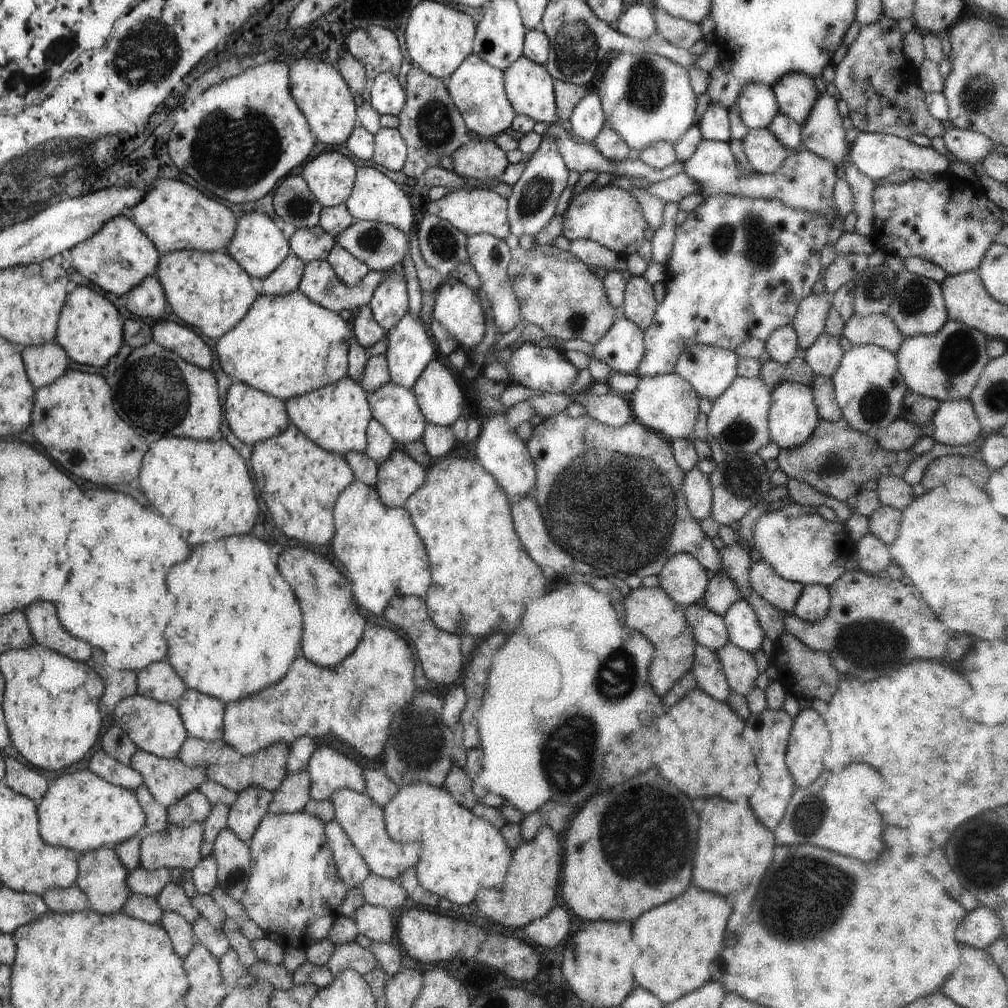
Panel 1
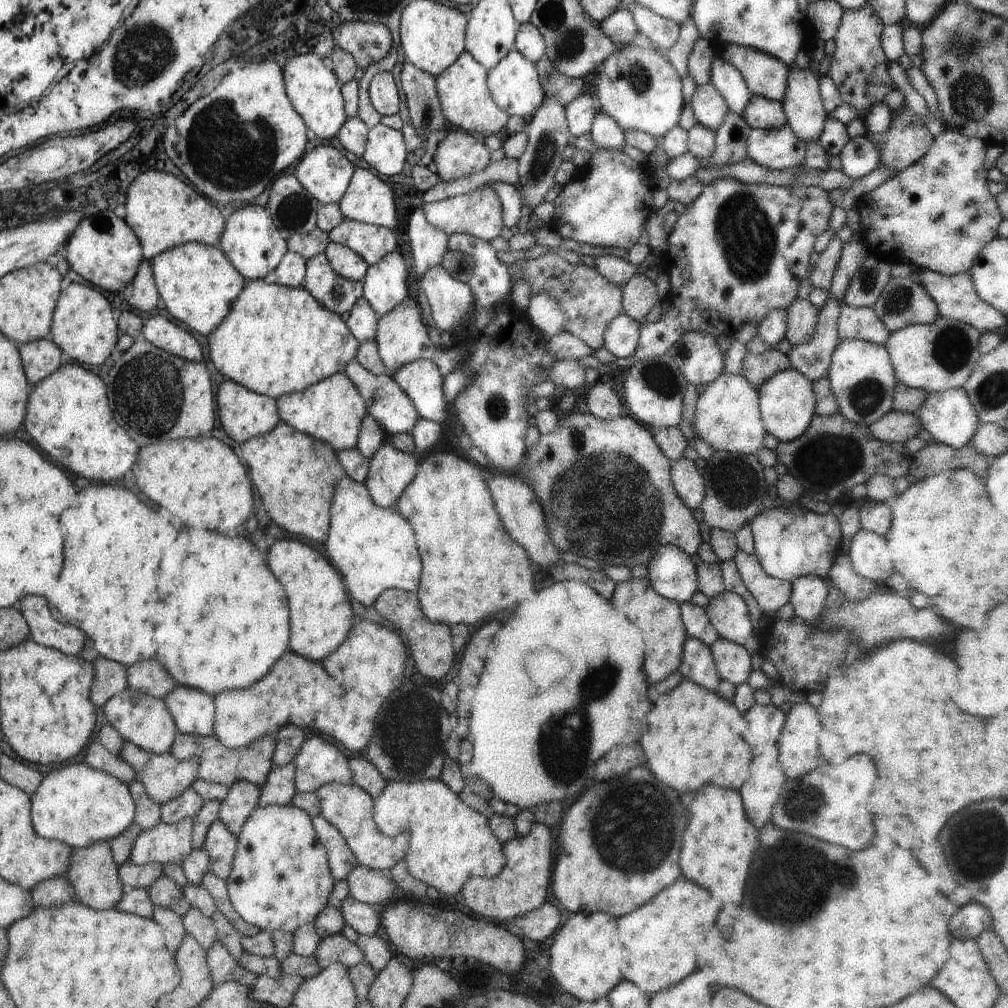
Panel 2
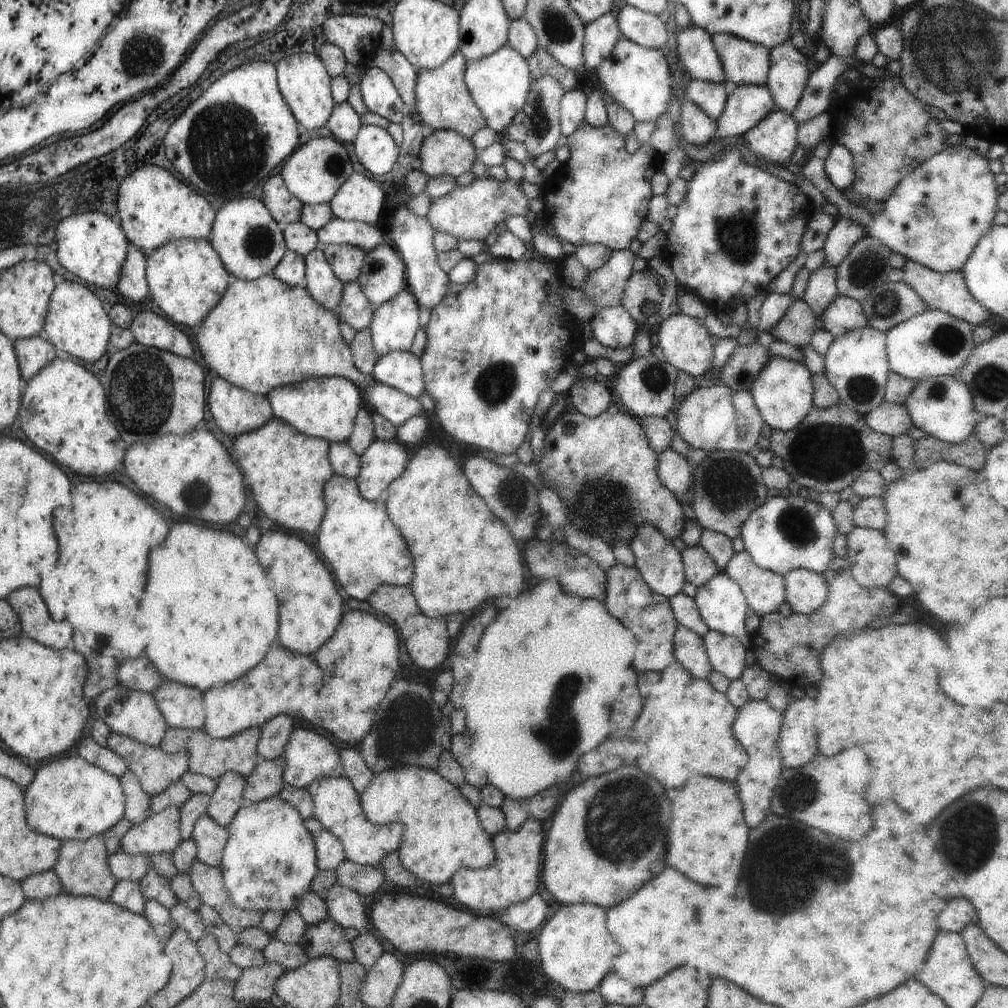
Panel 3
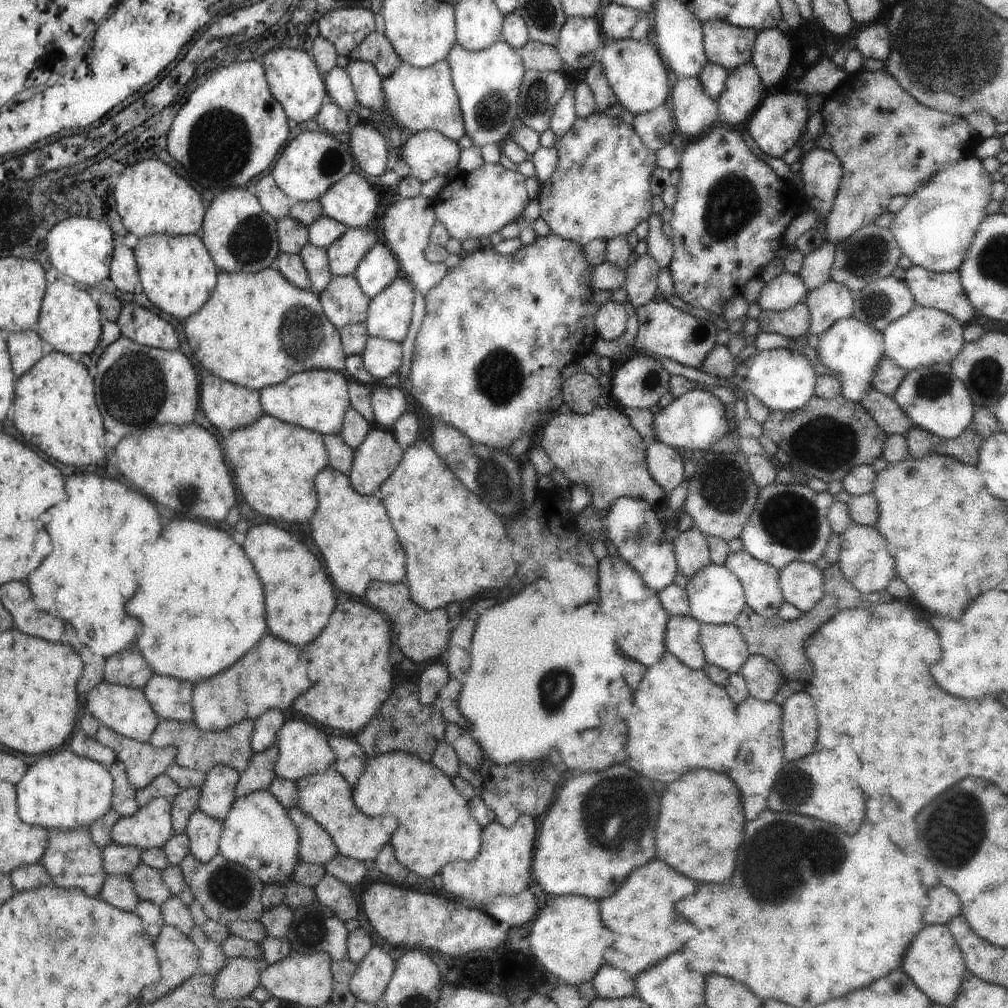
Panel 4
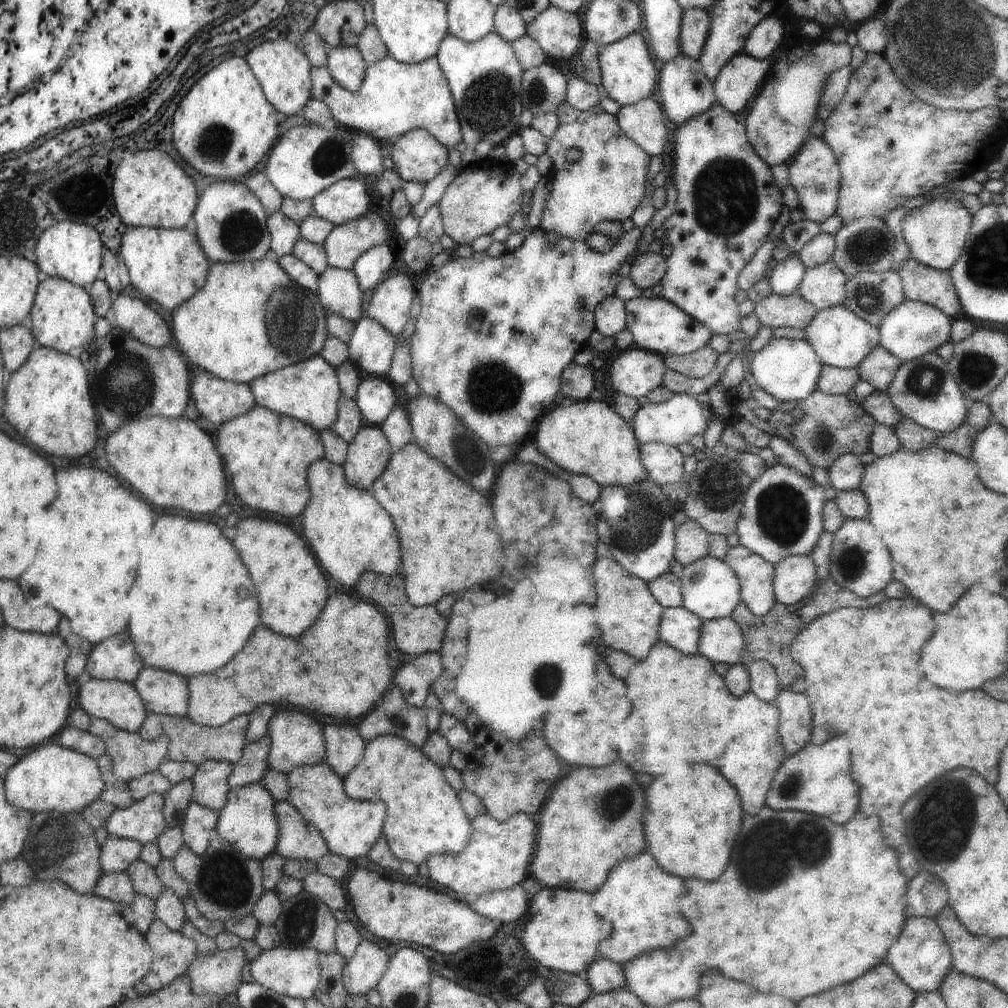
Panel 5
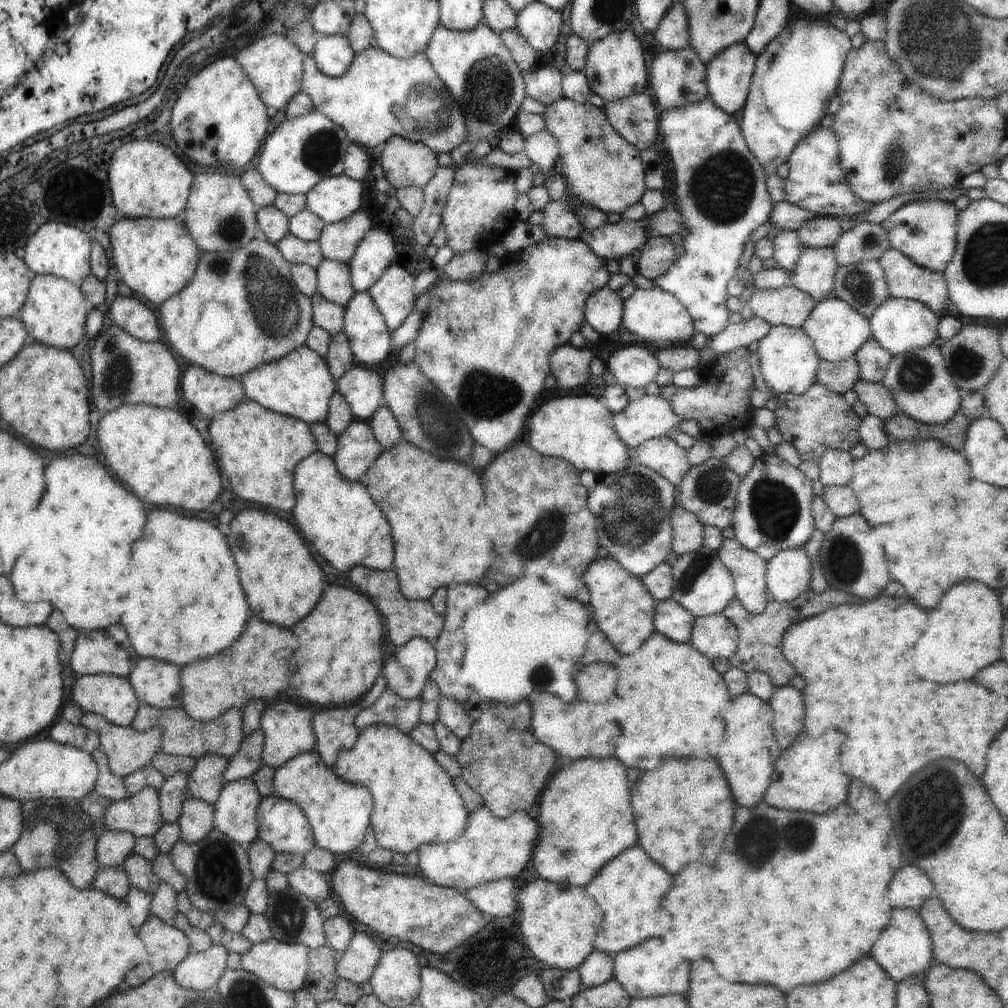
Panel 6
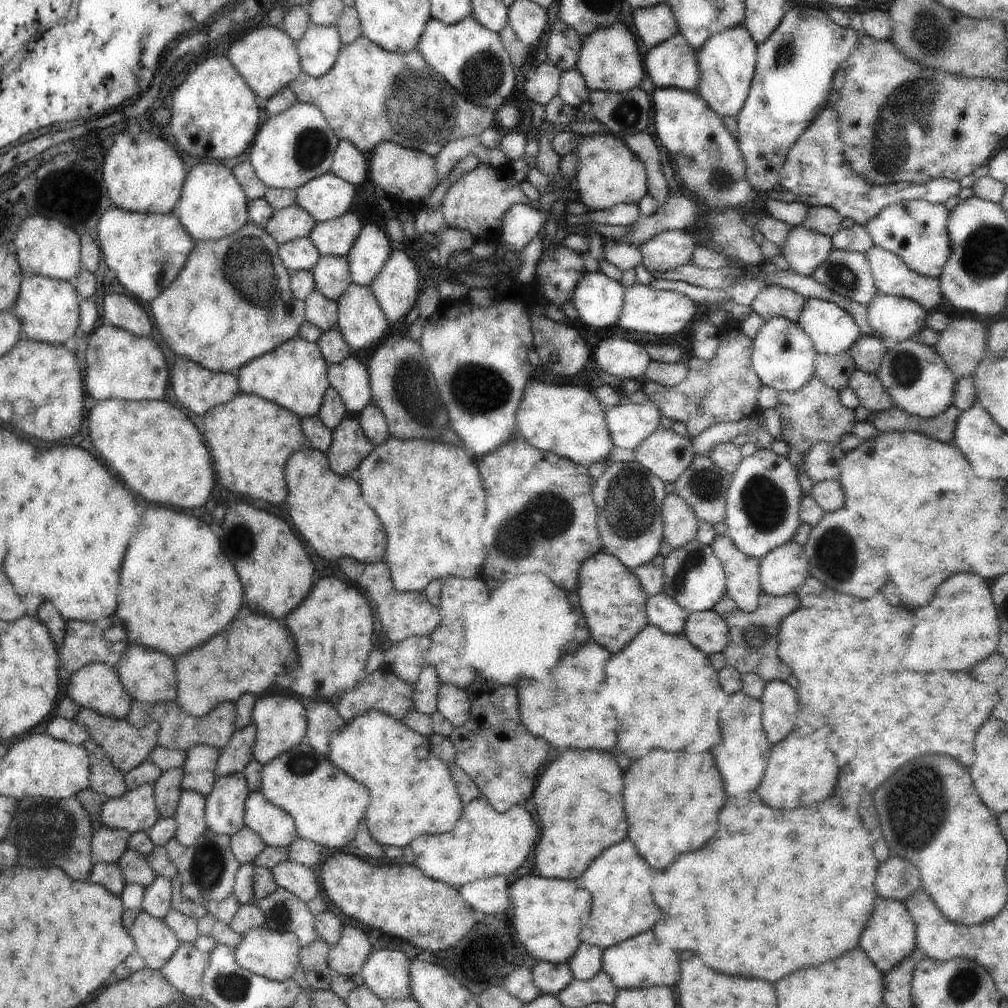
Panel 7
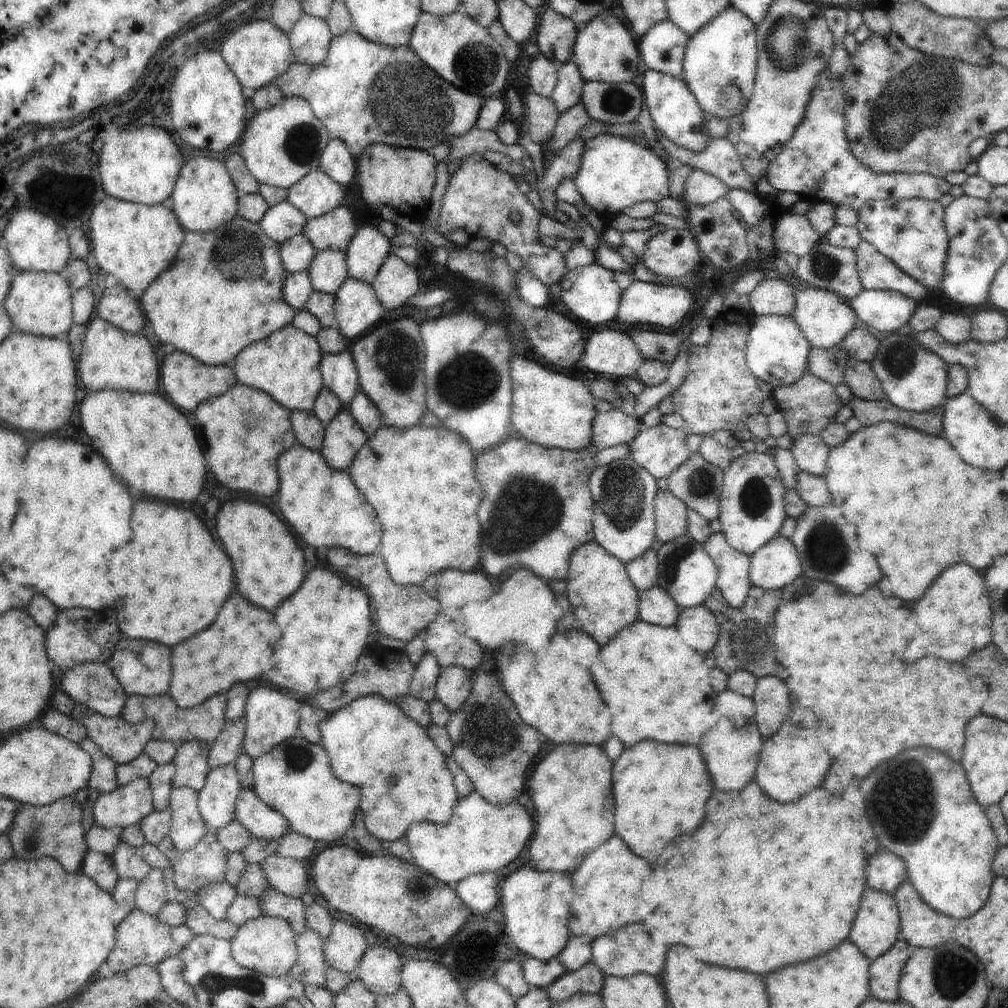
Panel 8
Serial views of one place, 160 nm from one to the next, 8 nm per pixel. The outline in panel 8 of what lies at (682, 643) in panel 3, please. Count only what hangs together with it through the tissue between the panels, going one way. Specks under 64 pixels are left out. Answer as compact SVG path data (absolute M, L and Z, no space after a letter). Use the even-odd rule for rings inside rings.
M660 586L640 591L639 620L670 627L680 618L681 608L676 601Z

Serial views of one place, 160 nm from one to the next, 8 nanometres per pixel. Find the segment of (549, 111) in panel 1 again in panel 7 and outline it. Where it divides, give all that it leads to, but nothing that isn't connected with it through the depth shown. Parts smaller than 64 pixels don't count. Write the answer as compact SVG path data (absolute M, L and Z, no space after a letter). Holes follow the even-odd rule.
M472 15L454 24L446 24L438 19L429 20L415 49L425 58L430 68L442 73L469 102L496 112L514 92L516 74L500 35L487 29Z

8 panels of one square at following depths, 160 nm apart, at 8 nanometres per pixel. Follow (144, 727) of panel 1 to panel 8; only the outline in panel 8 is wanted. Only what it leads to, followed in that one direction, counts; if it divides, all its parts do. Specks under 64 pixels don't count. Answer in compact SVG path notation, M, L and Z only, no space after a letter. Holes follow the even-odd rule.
M105 662L80 663L69 671L63 671L61 688L78 706L84 705L90 711L102 713L107 717L120 716L128 695Z

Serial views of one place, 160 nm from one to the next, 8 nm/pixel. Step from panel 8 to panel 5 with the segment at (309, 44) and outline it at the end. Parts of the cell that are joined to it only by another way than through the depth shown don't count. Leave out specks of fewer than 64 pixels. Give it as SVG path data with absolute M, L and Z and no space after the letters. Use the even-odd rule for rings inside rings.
M347 46L329 47L325 67L339 85L356 92L365 80L368 65L358 47Z

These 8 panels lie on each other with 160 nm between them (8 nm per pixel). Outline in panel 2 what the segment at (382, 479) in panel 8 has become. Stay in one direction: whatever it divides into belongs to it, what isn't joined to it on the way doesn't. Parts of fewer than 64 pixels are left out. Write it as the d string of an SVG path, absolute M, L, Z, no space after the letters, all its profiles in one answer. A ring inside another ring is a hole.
M434 452L420 460L416 478L405 488L394 507L406 520L410 520L420 558L422 558L422 578L418 586L418 596L424 615L435 623L444 624L482 624L492 612L502 610L500 596L512 602L528 602L534 592L532 564L524 552L525 548L504 530L498 512L492 502L492 492L484 488L480 470L452 454Z

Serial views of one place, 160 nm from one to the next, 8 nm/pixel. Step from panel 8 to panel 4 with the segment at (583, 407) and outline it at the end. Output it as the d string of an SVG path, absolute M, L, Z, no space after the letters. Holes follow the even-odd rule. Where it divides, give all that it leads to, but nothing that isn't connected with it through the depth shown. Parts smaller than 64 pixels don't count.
M599 406L586 414L562 414L555 410L541 429L539 445L555 468L562 470L570 483L586 485L592 495L590 505L604 515L622 497L639 498L658 509L666 506L668 494L647 468L644 438L616 408Z

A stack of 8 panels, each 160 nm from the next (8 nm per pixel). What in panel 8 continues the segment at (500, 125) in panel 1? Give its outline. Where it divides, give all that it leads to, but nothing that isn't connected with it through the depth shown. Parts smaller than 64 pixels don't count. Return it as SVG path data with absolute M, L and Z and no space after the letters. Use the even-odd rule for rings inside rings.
M353 30L333 37L324 62L317 65L294 62L284 75L272 83L286 97L310 100L310 104L314 104L314 112L326 120L325 127L330 128L330 138L342 140L355 159L378 143L430 152L437 144L451 141L454 136L464 135L470 128L476 127L488 100L464 92L443 76L438 76L438 71L430 68L409 46L381 45L366 40Z

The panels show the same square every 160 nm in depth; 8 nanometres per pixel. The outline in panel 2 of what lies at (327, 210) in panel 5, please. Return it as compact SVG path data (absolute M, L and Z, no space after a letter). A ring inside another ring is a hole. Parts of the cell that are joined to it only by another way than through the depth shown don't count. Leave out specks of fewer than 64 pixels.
M356 168L348 190L337 202L346 219L394 228L394 192L374 172Z

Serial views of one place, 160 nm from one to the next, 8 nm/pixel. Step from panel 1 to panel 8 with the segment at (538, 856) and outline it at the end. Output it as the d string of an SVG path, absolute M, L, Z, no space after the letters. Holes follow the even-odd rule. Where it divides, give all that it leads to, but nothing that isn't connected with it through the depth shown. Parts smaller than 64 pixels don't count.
M474 790L460 798L448 823L434 824L426 821L414 823L409 827L406 838L414 864L433 877L437 877L444 884L454 886L467 876L488 871L495 873L516 860L532 838L532 830L534 830L532 818L528 816L528 812L520 806L520 803L514 801L505 805L495 805Z

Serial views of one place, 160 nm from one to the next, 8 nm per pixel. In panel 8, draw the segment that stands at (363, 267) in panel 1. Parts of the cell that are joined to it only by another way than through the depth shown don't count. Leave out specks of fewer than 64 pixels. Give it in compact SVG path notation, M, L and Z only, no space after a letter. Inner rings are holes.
M338 206L326 215L308 218L302 232L318 251L340 249L346 252L350 238L356 235L354 216L346 206Z

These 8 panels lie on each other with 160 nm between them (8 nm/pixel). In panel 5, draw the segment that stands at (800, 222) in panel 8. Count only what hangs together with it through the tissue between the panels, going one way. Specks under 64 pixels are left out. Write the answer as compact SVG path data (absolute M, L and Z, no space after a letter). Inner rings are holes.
M833 260L807 268L797 288L817 310L842 305L846 300L846 287L849 276L834 264Z

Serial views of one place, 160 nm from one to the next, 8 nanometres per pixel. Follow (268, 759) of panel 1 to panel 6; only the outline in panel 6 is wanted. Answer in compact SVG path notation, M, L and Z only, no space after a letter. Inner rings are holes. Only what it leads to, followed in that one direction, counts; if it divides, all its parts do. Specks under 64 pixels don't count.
M141 705L131 727L138 731L162 729L162 750L166 754L182 755L193 759L212 753L227 759L232 758L241 748L241 743L246 735L243 712L240 712L238 708L232 708L230 712L225 712L224 715L218 716L217 719L202 722L194 720L181 706L175 709L161 709Z

